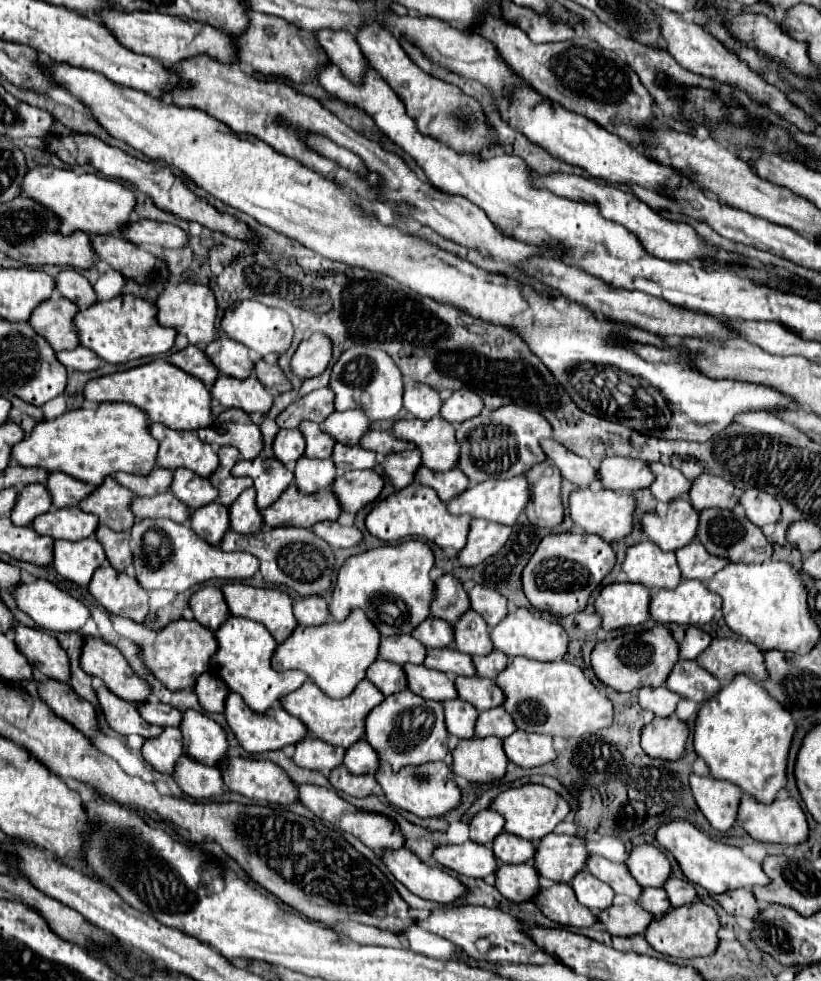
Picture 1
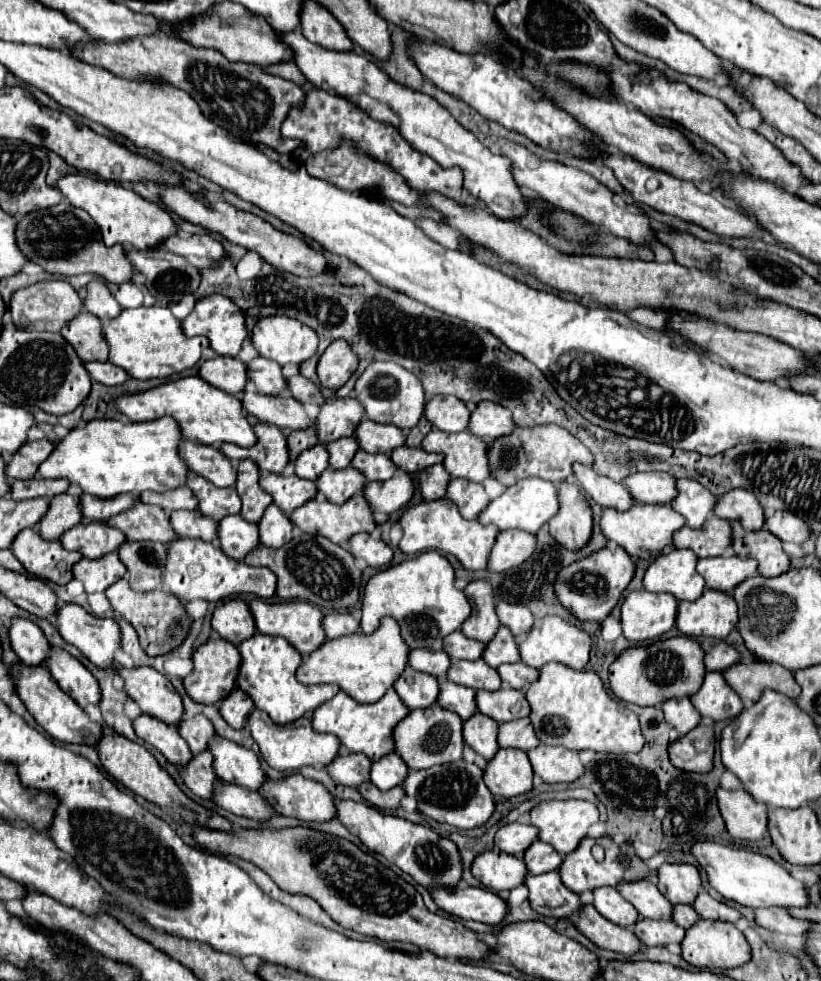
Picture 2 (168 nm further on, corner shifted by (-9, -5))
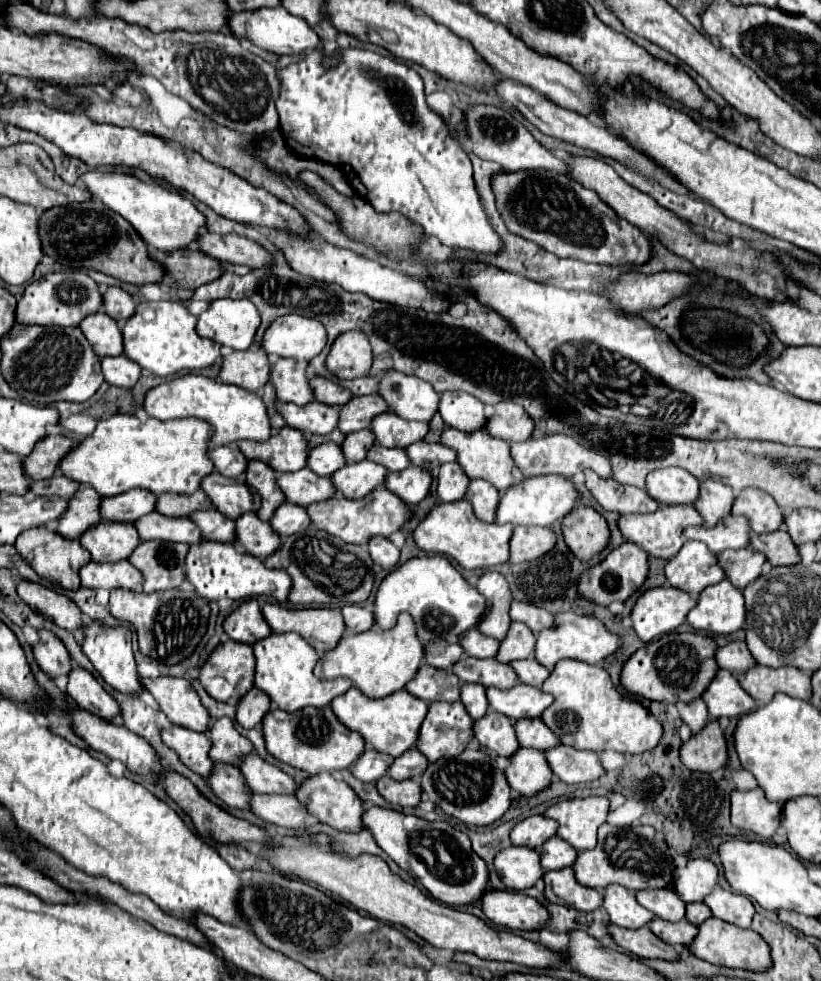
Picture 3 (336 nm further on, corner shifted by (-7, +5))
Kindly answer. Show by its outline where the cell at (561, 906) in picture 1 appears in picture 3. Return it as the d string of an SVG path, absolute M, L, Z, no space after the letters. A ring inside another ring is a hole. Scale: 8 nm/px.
M610 924L610 934L614 940L628 952L640 956L640 958L662 958L662 960L678 960L678 952L674 946L662 942L658 936L654 936L648 928L642 930L622 930L614 924Z

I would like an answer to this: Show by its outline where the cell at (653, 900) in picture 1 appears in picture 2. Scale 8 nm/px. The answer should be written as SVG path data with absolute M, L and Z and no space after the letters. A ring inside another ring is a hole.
M674 904L672 906L672 920L682 928L690 928L698 920L698 914L688 904Z

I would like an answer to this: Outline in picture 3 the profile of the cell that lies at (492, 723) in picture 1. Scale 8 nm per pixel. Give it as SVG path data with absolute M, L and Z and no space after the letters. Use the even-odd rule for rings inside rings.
M524 718L522 722L514 722L518 742L524 748L536 748L536 750L550 750L560 744L558 736L540 720L540 718Z

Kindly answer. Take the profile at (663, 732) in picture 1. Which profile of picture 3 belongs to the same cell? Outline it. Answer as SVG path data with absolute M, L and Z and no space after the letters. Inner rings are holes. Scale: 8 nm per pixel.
M710 720L704 730L684 742L680 750L682 762L696 772L714 772L728 764L728 746L724 730L716 720Z

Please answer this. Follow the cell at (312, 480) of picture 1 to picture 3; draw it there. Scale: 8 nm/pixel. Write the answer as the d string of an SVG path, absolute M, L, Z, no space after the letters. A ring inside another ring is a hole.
M362 460L358 464L348 464L338 474L332 476L336 490L346 498L364 498L376 486L384 484L388 470L382 464Z

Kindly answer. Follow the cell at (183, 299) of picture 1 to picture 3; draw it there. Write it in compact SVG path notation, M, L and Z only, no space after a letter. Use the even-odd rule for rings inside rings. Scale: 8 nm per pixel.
M214 300L198 318L198 334L232 350L248 350L254 344L260 314L248 300Z

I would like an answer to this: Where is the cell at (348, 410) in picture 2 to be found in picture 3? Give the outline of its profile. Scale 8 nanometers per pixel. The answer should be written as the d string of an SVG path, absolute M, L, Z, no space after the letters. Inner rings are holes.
M354 396L354 402L348 402L346 406L340 408L340 422L338 428L344 434L352 434L364 428L370 428L370 422L378 416L388 412L388 404L384 402L382 396Z

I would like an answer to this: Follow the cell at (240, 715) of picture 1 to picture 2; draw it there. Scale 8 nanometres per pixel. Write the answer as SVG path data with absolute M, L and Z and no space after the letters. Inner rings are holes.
M254 708L248 714L246 724L250 728L250 734L252 734L254 742L260 748L262 758L268 762L268 766L272 766L276 770L282 770L282 772L284 770L296 770L300 766L314 766L314 764L326 766L338 754L338 748L340 748L340 742L336 740L336 736L314 732L308 716L302 716L302 724L278 726L278 724L272 724L272 720L268 720L268 716L264 716L264 712Z

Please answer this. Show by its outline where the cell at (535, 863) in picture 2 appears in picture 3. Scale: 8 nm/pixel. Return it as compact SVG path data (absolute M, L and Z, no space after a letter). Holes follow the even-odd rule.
M558 836L550 838L550 842L546 842L542 848L538 848L538 852L542 852L542 868L546 872L568 868L576 862L576 856L578 856L578 850L572 848L568 842L564 842Z

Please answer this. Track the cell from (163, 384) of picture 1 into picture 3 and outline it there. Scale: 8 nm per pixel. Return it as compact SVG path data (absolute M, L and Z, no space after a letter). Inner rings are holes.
M188 374L182 378L174 378L170 382L164 382L156 388L152 388L146 394L144 410L158 418L158 420L172 420L172 418L200 418L206 420L210 426L214 426L212 446L228 446L238 440L256 440L264 442L270 438L270 418L266 404L262 398L254 392L242 390L232 384L222 384L216 380L210 380L200 374Z

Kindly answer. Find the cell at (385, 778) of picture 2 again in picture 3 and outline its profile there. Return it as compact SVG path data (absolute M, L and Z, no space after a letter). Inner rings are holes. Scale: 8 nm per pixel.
M412 748L406 754L402 754L402 758L396 758L394 766L390 766L390 776L394 780L418 778L418 776L424 774L426 768L428 768L426 756L418 748Z

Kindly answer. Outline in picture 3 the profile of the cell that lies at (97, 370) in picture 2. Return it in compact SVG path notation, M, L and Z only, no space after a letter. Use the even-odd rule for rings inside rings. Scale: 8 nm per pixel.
M110 356L102 358L102 372L108 384L118 388L132 388L140 378L142 368L126 356Z

